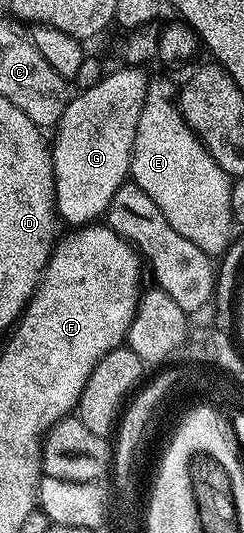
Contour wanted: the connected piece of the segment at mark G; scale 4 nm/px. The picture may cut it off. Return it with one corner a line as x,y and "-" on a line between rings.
122,65
122,68
110,73
107,72
102,79
91,89
84,90
75,94
67,102
64,113
61,115
60,122
57,123
54,133
56,133
55,139
52,139
51,155
53,157
53,175
54,175
54,202
57,216
62,218
73,227
83,227
93,224
96,220
99,220
106,212
108,205
112,201
112,197
116,195
119,189
123,186
129,178
131,153
135,145
136,127
139,125
140,113
143,112
143,106
146,103
146,99
150,94
150,88
148,88
148,75
145,72
146,69
138,65

